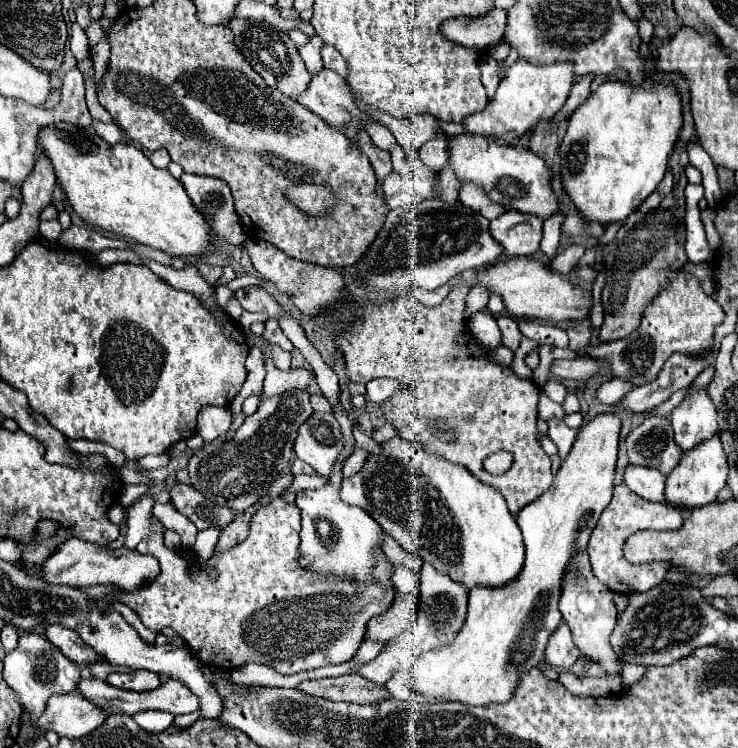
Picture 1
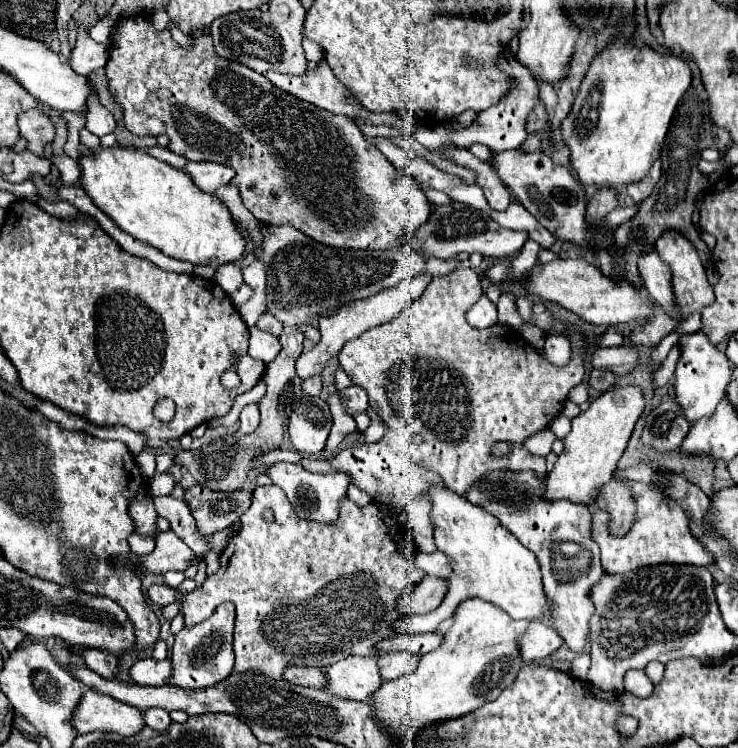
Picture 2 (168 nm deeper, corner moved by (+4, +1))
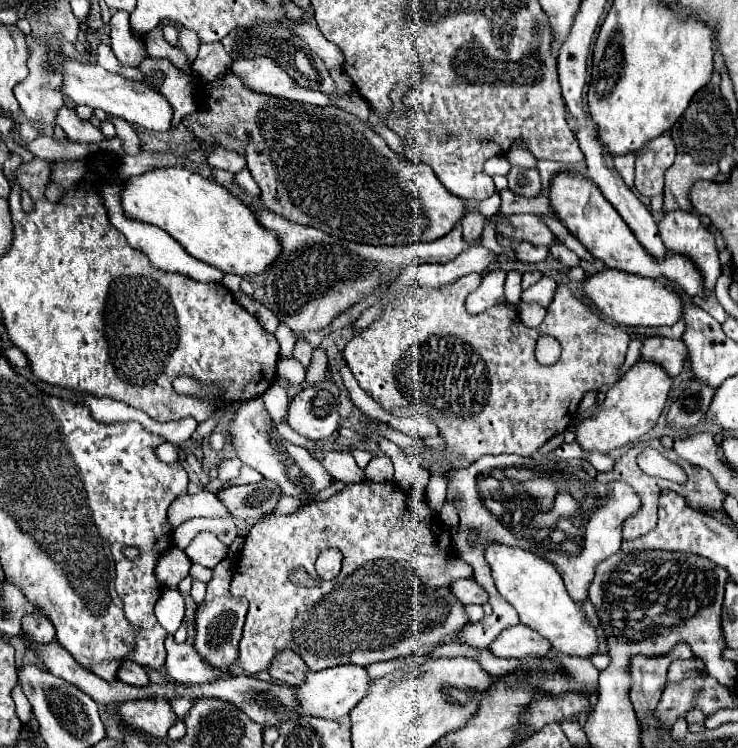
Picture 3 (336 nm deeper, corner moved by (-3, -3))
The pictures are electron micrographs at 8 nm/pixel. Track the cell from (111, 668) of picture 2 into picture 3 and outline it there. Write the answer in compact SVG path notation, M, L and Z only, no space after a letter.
M124 661L122 667L118 669L118 679L124 681L124 683L130 683L134 687L142 687L142 685L148 685L150 681L146 679L146 669L134 661Z

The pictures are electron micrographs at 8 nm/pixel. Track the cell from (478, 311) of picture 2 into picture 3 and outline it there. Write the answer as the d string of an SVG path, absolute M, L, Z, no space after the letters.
M496 269L484 275L482 285L474 293L468 295L466 311L470 311L470 315L478 315L478 313L484 313L484 309L506 303L504 281L506 281L506 273L502 269Z

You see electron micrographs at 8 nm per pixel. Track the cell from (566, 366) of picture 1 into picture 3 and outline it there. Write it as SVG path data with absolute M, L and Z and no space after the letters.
M648 337L642 341L638 359L656 363L668 373L668 377L676 377L682 371L682 363L686 359L684 343L680 339L674 341L666 337Z

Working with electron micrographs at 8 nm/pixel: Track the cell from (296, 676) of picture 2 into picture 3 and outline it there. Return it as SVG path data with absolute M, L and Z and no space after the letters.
M282 651L280 657L276 659L276 663L272 663L272 667L268 669L268 673L278 681L298 687L300 683L304 683L308 667L302 663L302 659L298 655L292 655L292 651Z

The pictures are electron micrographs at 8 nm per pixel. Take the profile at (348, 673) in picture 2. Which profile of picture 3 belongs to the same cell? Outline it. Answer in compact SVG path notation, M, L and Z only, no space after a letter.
M344 665L344 667L330 667L328 671L310 671L306 675L306 683L298 687L298 701L300 701L300 713L324 717L324 719L346 719L350 711L364 699L364 695L370 689L370 675L366 667L356 665Z

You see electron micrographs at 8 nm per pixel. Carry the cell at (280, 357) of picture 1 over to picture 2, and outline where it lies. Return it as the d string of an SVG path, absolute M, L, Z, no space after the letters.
M249 329L251 337L249 337L249 355L255 357L255 359L261 359L265 363L271 363L277 353L281 351L281 343L275 335L269 335L265 331L259 331L259 329Z

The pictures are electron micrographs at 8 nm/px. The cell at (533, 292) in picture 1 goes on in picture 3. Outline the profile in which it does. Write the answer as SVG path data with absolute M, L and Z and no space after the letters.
M604 269L586 277L586 281L582 283L582 291L602 315L610 317L618 325L660 327L674 325L676 321L680 321L680 299L676 299L676 293L668 291L668 287L652 283L652 279L648 277L622 273L618 269Z

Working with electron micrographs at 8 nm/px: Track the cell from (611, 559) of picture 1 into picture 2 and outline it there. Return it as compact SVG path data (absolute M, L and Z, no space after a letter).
M631 483L631 489L637 503L637 517L633 529L625 537L607 535L609 515L605 511L597 509L593 517L593 537L599 543L601 563L607 573L627 573L639 567L659 565L659 563L687 563L687 565L703 565L703 567L715 565L713 555L709 555L705 547L693 537L689 529L689 517L677 503L673 503L669 495L647 483Z

